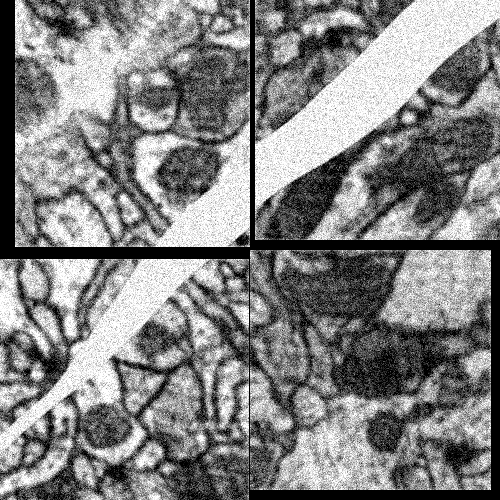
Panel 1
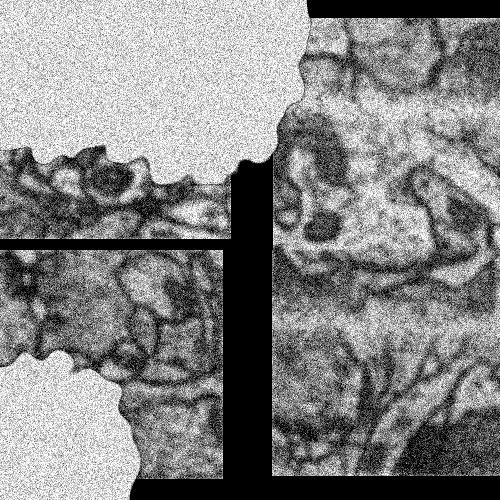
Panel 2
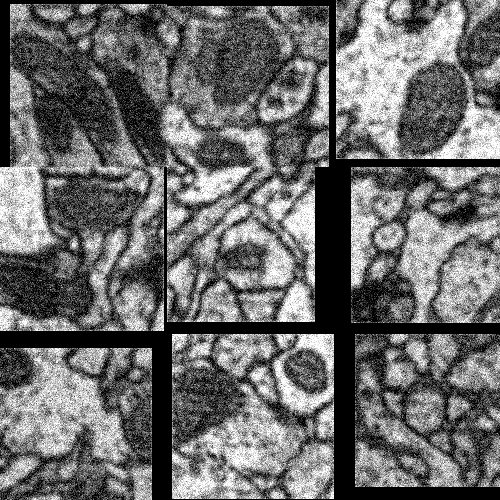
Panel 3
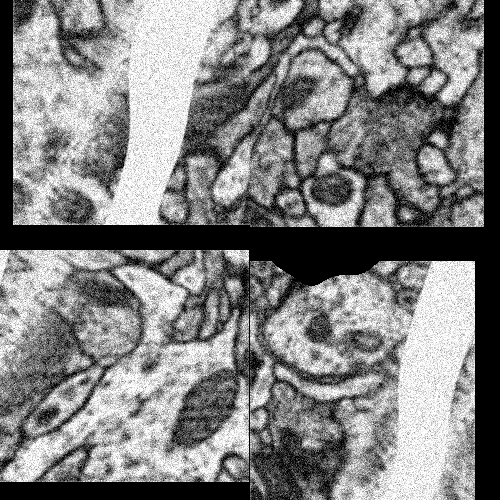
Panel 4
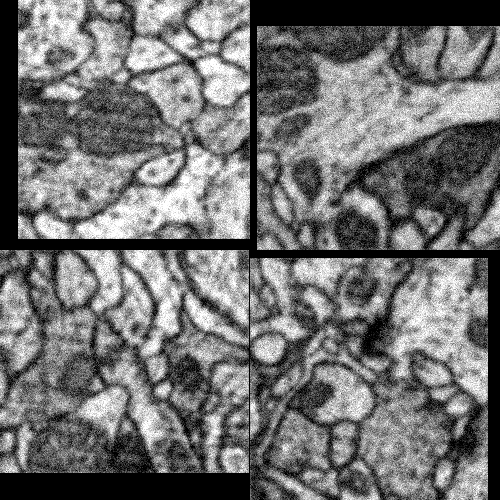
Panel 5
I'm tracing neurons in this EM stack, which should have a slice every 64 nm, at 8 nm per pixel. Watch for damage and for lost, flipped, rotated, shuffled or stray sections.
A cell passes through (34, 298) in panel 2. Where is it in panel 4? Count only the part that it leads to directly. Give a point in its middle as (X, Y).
(438, 172)

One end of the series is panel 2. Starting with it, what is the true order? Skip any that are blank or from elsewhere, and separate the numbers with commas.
2, 5, 4, 3, 1

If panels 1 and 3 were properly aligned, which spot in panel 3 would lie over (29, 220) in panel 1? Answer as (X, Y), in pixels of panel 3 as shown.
(407, 212)

